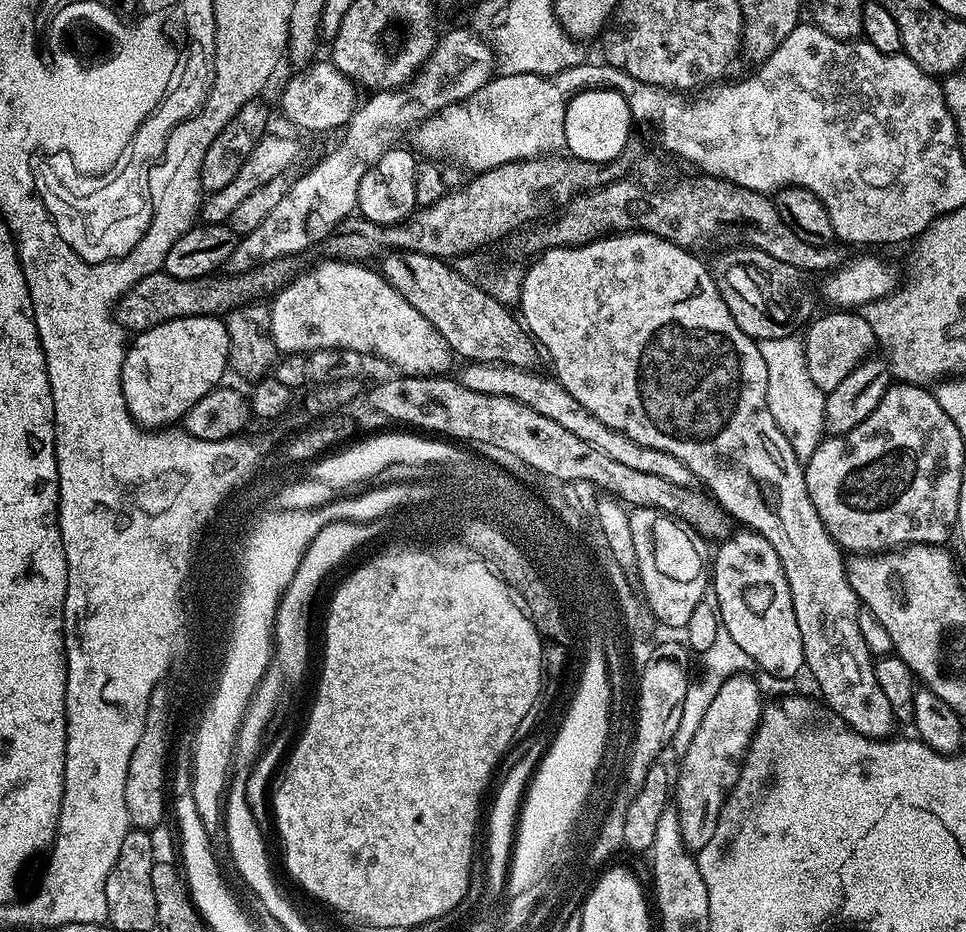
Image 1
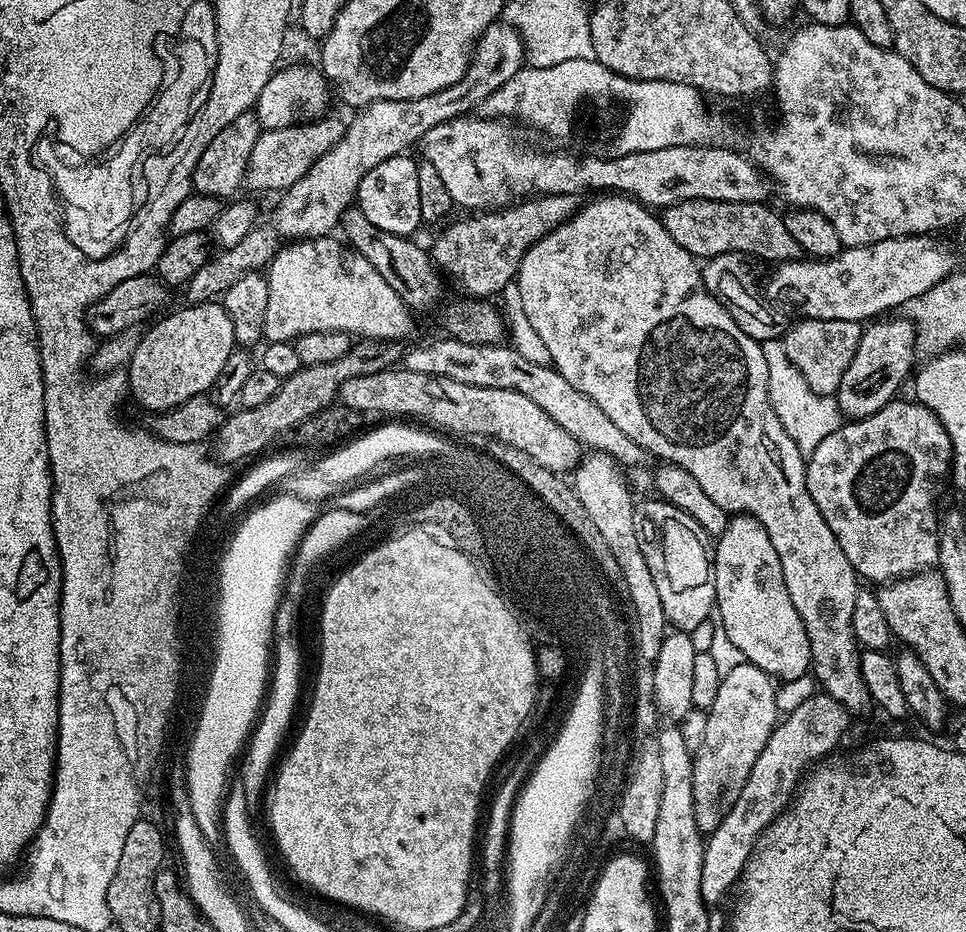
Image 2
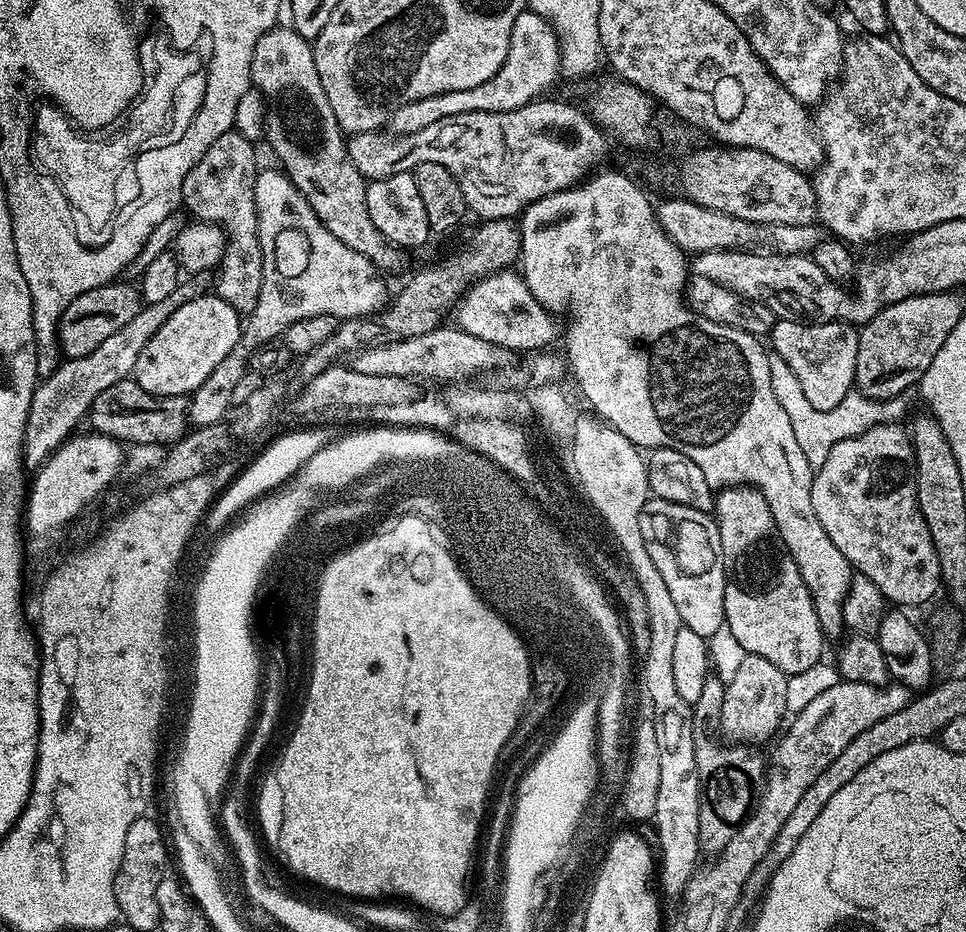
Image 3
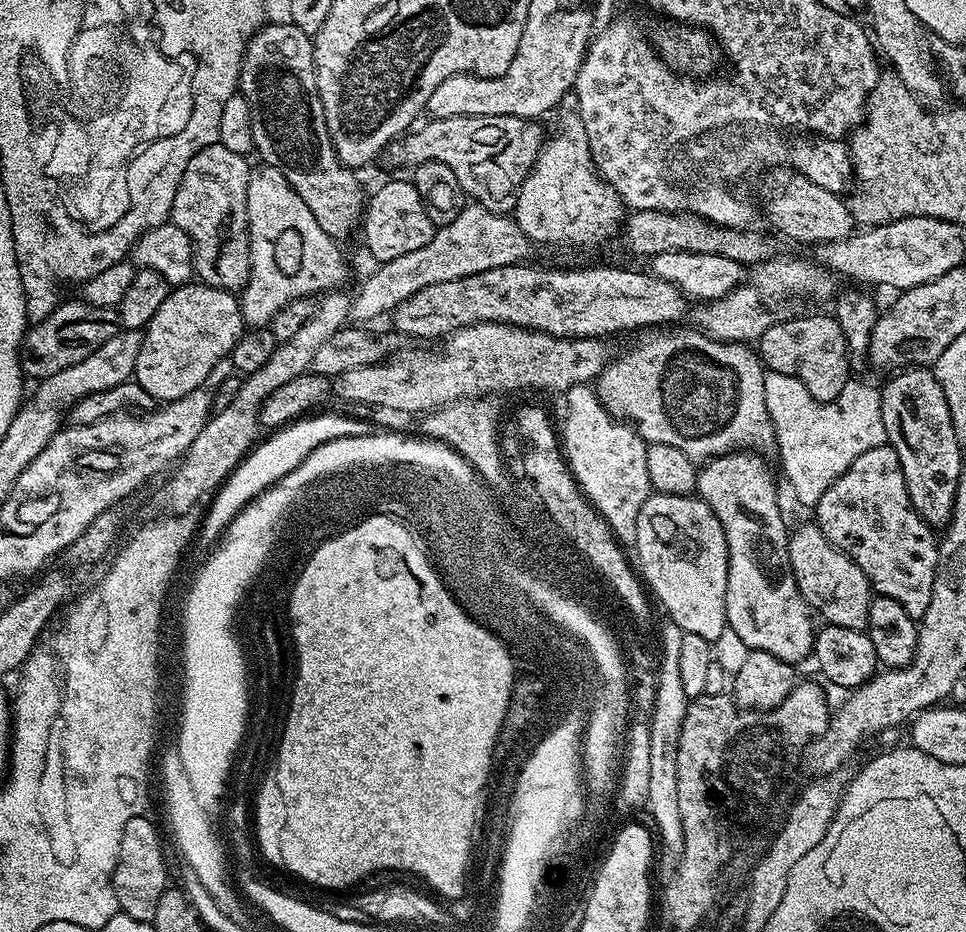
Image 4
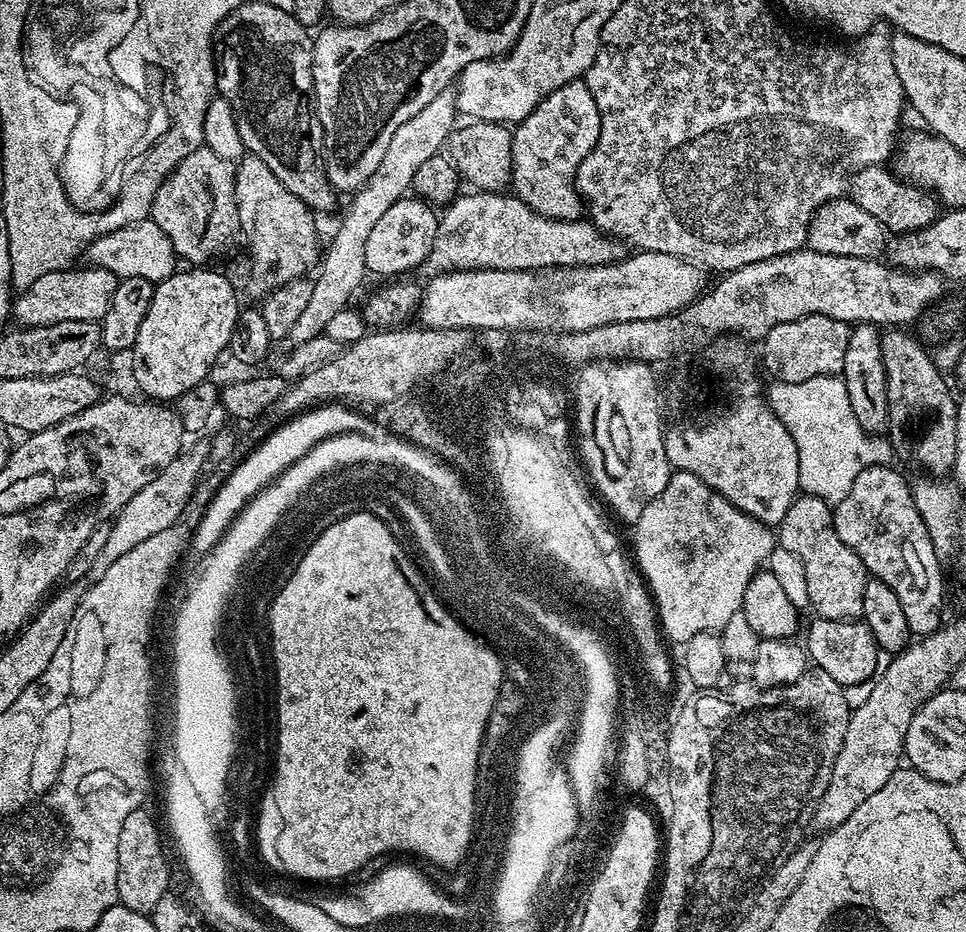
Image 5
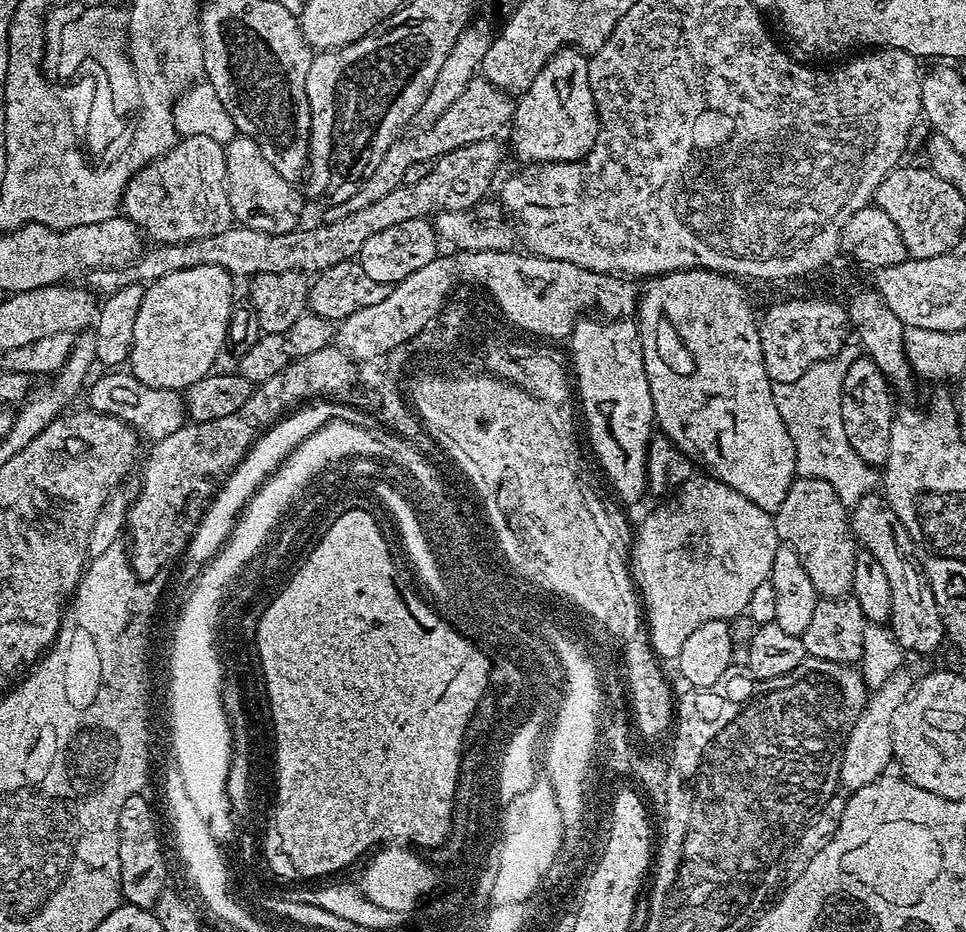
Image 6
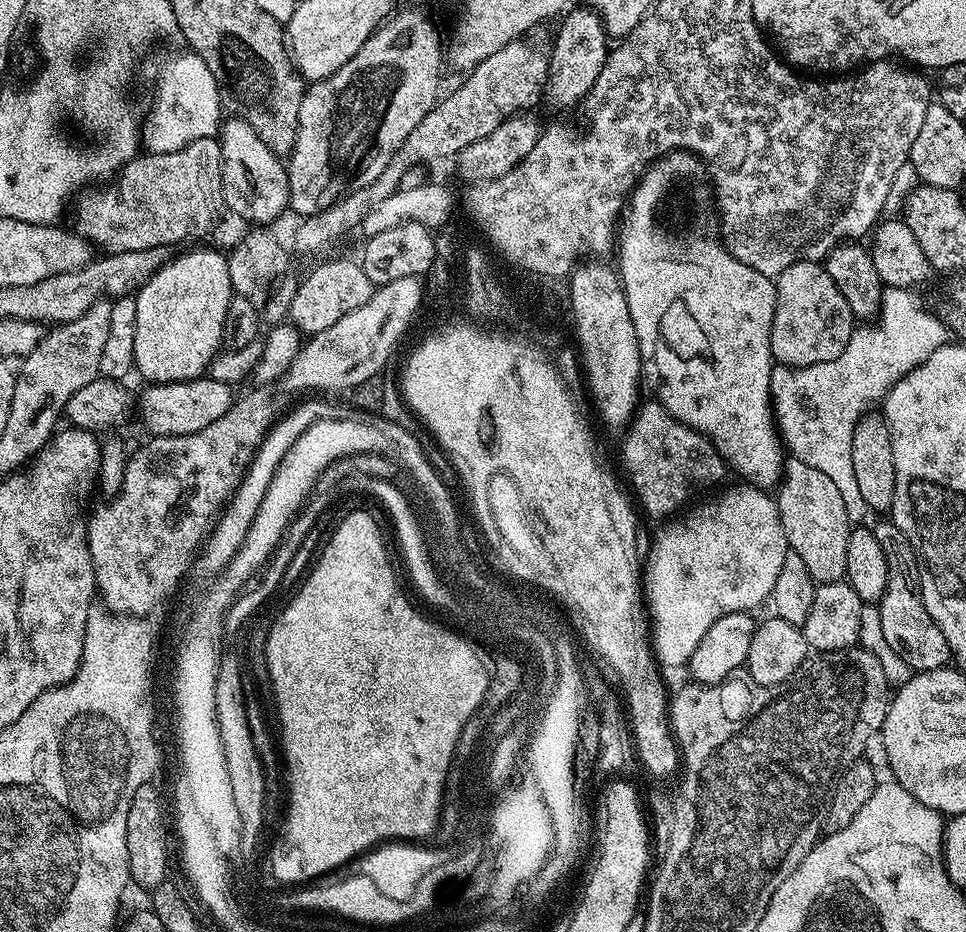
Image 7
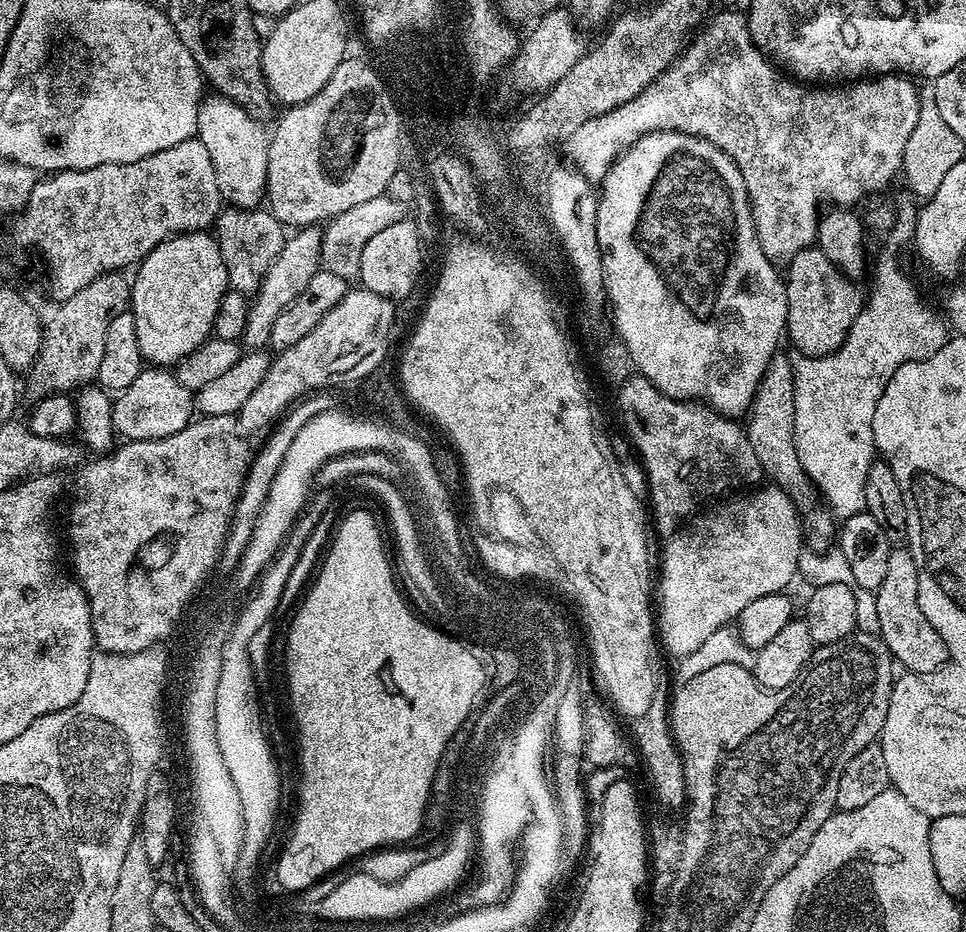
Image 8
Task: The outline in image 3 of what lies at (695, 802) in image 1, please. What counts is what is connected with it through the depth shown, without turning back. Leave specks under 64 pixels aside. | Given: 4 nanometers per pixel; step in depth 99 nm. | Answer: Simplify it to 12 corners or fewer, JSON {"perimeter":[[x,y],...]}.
{"perimeter":[[745,655],[724,686],[720,732],[763,746],[781,731],[789,677]]}

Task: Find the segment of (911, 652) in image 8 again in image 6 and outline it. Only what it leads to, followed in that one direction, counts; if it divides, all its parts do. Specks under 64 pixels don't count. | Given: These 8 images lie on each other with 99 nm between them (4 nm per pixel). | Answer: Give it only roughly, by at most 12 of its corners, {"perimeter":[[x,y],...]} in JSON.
{"perimeter":[[880,494],[851,509],[857,545],[890,578],[890,631],[908,654],[946,640],[916,544]]}

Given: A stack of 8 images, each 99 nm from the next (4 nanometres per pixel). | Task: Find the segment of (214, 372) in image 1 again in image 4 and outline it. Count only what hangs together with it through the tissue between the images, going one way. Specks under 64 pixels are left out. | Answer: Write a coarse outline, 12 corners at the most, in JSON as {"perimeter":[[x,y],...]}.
{"perimeter":[[173,287],[134,373],[156,402],[201,387],[246,325],[233,293]]}

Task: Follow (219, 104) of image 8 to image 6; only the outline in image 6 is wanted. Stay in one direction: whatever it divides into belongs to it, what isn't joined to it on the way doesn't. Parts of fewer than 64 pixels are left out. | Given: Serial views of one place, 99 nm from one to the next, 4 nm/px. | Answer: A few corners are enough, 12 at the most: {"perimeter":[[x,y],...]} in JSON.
{"perimeter":[[248,136],[224,145],[237,225],[297,231],[304,204]]}

